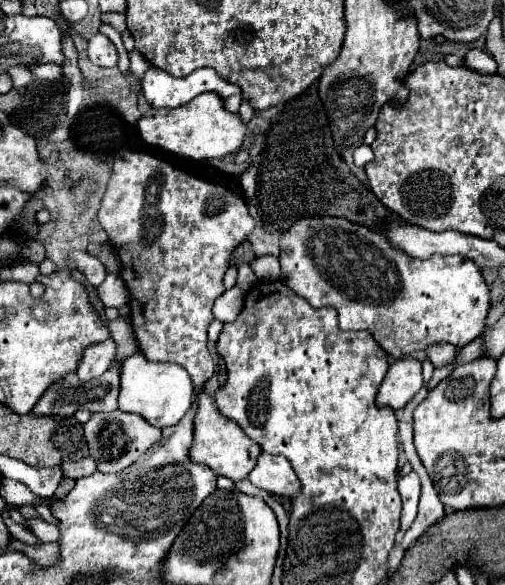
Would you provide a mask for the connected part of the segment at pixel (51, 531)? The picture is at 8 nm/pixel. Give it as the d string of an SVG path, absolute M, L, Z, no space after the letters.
M27 520L29 528L41 542L57 542L59 540L59 528L53 524L47 524L45 520Z

